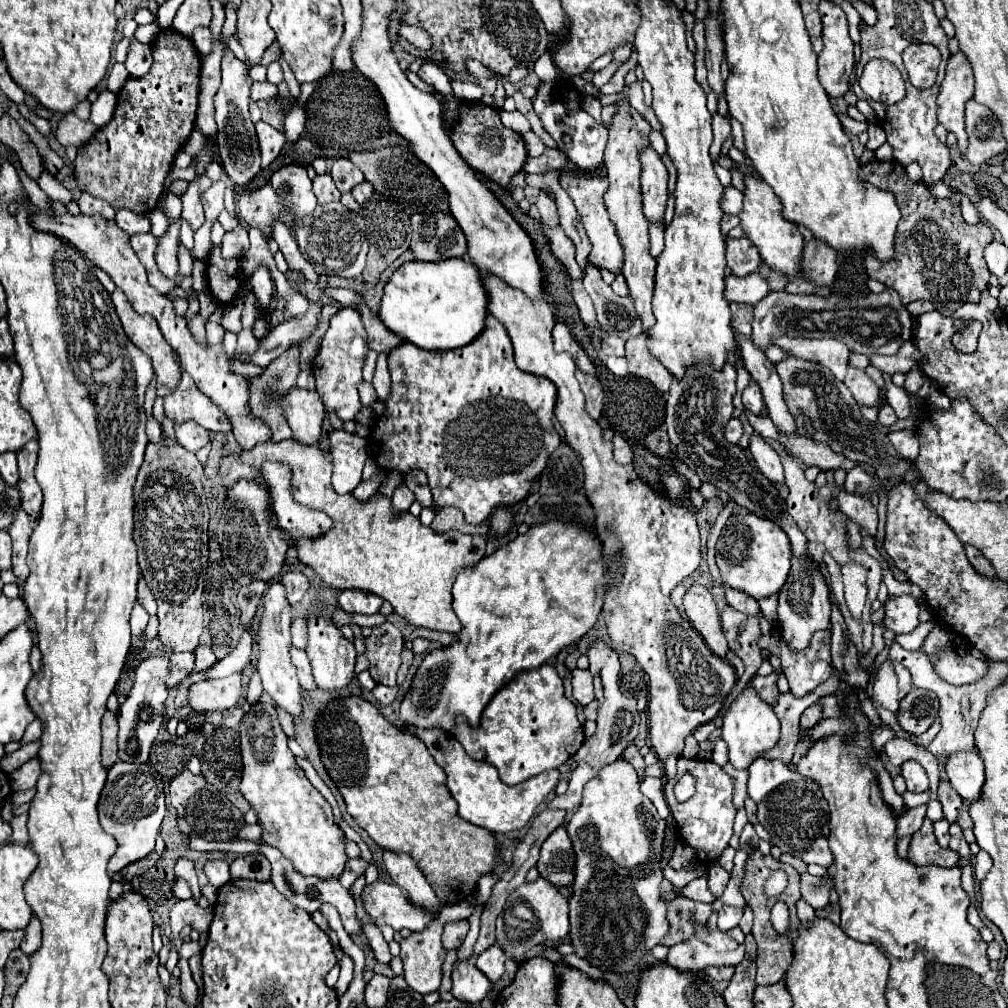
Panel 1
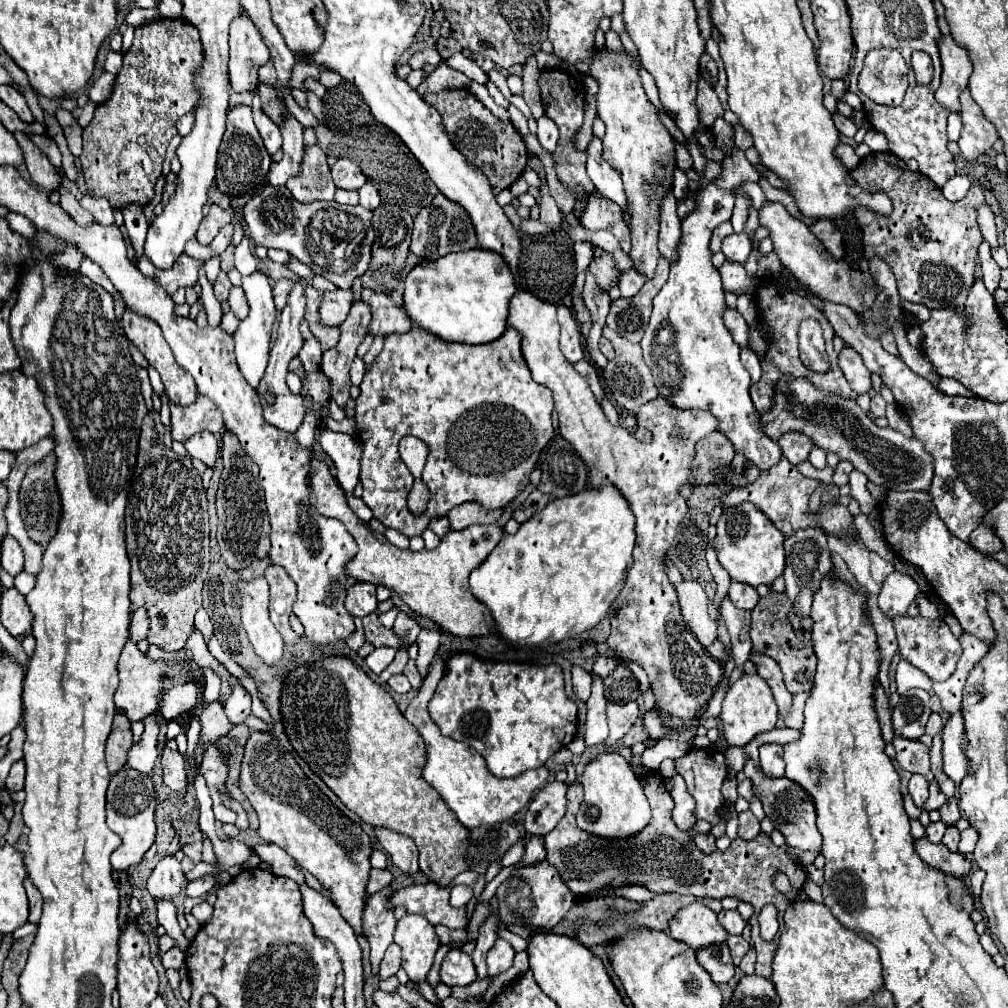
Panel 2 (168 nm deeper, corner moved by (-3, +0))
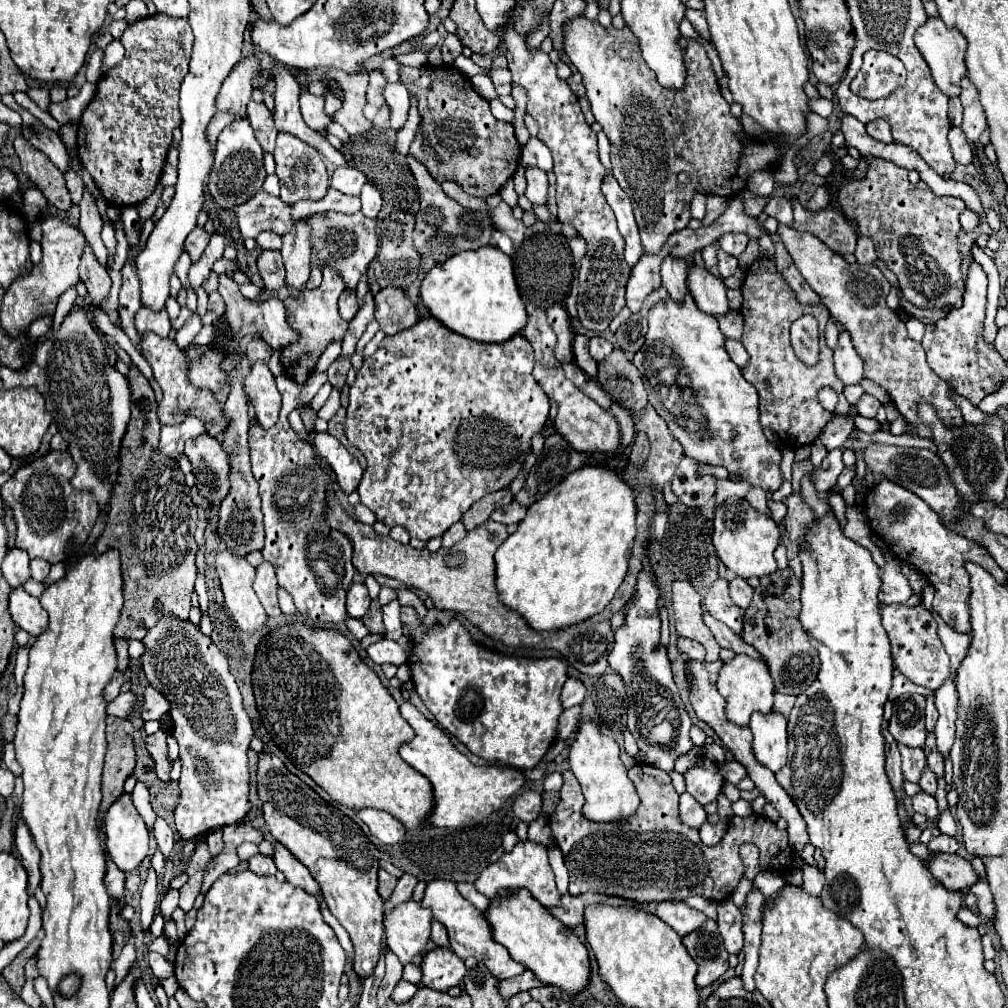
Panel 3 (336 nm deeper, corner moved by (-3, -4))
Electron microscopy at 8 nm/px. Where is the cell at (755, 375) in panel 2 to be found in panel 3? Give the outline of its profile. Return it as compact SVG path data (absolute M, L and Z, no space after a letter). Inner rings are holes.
M727 339L727 351L729 351L729 357L737 363L737 367L747 367L749 363L749 353L745 351L743 343L741 341L733 341L733 339Z

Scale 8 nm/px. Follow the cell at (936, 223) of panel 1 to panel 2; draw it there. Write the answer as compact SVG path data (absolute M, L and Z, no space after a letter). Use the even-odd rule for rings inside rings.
M869 153L867 157L861 159L859 167L855 167L851 173L851 179L869 193L883 191L889 195L893 201L893 213L891 215L875 215L875 211L867 211L863 207L857 207L853 211L855 219L863 227L863 245L865 245L865 255L881 255L893 269L899 285L899 295L911 303L921 303L929 309L937 307L949 307L955 311L963 311L965 299L969 295L969 289L975 281L975 257L977 257L977 247L981 245L983 237L977 225L977 207L985 203L983 189L981 185L973 185L969 193L951 203L943 197L941 189L931 183L921 173L913 173L907 169L905 161L895 157L893 153Z

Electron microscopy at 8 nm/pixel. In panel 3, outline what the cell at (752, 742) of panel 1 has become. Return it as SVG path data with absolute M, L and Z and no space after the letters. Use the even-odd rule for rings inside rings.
M735 655L733 661L725 663L719 679L717 679L717 689L721 693L721 697L727 701L725 707L725 717L739 727L749 727L749 717L751 713L759 711L759 713L771 713L773 709L773 679L769 675L769 669L765 665L765 661L757 661L745 655Z

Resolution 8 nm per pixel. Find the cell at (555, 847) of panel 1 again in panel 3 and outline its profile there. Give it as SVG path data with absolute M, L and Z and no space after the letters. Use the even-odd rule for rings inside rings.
M637 763L633 769L629 769L629 779L635 783L637 793L641 797L639 813L635 813L631 819L625 819L623 823L591 823L583 819L581 807L583 807L583 795L579 781L571 771L563 773L563 787L561 787L561 803L557 805L555 813L549 819L555 843L559 845L565 867L569 871L569 893L571 895L583 895L587 891L601 893L601 895L615 895L615 897L625 897L633 899L637 903L659 903L659 901L681 901L689 895L701 895L711 901L723 901L733 895L735 887L739 881L745 877L743 873L747 871L739 847L743 843L753 843L759 849L759 871L779 871L787 873L793 867L793 851L787 843L787 833L779 831L775 825L771 825L767 819L761 815L749 815L745 819L733 817L729 821L727 833L723 841L715 847L707 847L701 843L697 829L691 829L679 821L679 795L671 785L671 777L651 765Z

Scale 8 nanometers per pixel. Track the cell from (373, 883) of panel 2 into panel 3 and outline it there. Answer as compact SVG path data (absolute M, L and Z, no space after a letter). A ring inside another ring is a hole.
M379 869L379 895L383 899L389 899L389 895L395 889L395 885L397 885L397 877L389 875L385 869Z

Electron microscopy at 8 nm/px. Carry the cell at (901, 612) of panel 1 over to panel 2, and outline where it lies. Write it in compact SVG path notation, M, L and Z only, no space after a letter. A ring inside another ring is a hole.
M891 573L885 577L881 593L879 593L879 607L887 617L905 615L909 603L915 601L915 595L919 593L917 583L903 573Z

